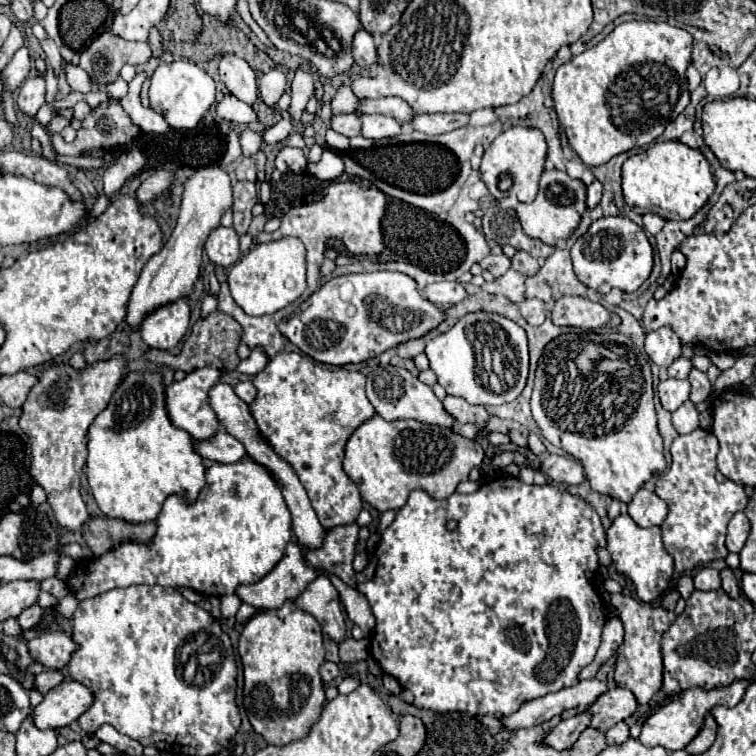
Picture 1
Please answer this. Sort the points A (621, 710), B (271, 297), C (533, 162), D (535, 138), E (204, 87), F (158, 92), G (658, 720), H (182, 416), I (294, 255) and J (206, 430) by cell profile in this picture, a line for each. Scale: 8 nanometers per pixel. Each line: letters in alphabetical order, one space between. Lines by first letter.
A
B I
C D
E F
G
H J

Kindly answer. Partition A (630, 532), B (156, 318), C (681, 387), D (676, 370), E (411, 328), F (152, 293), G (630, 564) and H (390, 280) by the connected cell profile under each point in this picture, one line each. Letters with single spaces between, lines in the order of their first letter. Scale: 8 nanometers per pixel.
A G
B
C
D
E H
F

